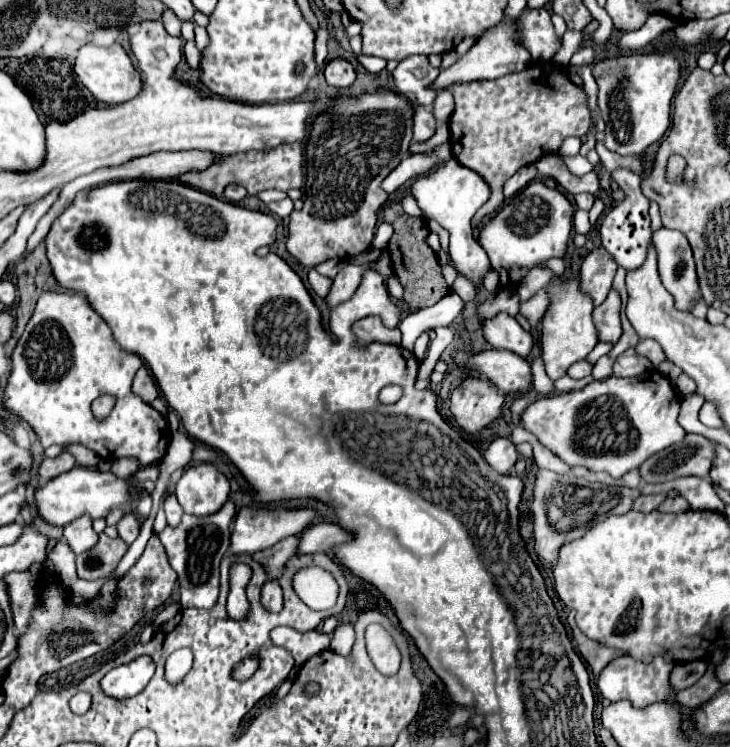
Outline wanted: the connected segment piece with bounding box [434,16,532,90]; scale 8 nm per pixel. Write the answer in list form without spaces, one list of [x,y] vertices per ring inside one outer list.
[[[504,16],[494,28],[490,28],[488,32],[484,32],[476,44],[450,68],[442,70],[434,88],[450,88],[454,82],[474,82],[474,80],[494,80],[512,72],[520,72],[522,68],[526,68],[526,64],[530,64],[530,52],[522,46],[522,42],[516,38],[518,34],[518,18],[512,16]]]

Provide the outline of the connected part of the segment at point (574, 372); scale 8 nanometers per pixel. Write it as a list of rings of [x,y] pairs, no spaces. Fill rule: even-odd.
[[[580,360],[568,368],[570,378],[582,378],[582,376],[588,376],[590,372],[592,372],[592,364],[588,364],[586,360]]]

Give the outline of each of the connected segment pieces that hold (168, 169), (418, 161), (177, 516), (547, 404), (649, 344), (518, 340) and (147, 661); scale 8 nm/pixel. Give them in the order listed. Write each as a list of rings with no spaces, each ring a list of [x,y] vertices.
[[[188,150],[188,152],[154,152],[154,154],[148,154],[148,156],[134,158],[134,160],[126,162],[126,164],[120,164],[120,166],[110,166],[110,168],[102,168],[102,170],[98,170],[98,172],[90,172],[90,174],[86,174],[86,176],[78,176],[76,180],[68,182],[68,184],[60,190],[58,202],[54,202],[52,208],[42,216],[42,220],[38,222],[34,234],[28,238],[28,248],[26,248],[26,252],[34,250],[34,246],[38,246],[38,244],[46,238],[46,234],[48,234],[48,230],[50,230],[54,218],[58,218],[58,216],[72,204],[74,196],[76,196],[80,190],[94,188],[94,186],[102,186],[102,184],[106,184],[106,182],[116,182],[116,180],[160,180],[160,178],[162,178],[162,180],[174,180],[174,178],[178,178],[178,176],[182,176],[182,174],[188,174],[188,172],[204,172],[204,170],[208,170],[210,166],[218,164],[220,160],[222,160],[220,154],[200,152],[200,150]]]
[[[448,142],[432,148],[430,152],[406,156],[383,180],[381,187],[389,195],[393,194],[409,179],[427,174],[434,168],[438,168],[440,164],[446,164],[450,158],[452,158],[452,152],[450,152],[450,144]]]
[[[168,490],[168,496],[166,496],[166,502],[164,502],[164,510],[166,510],[166,518],[168,518],[168,524],[172,526],[172,528],[176,528],[178,526],[178,522],[182,520],[182,506],[178,504],[178,500],[176,500],[176,496],[174,496],[174,492],[172,490]]]
[[[650,370],[640,378],[598,380],[584,390],[536,400],[522,416],[522,426],[538,436],[568,466],[606,470],[612,478],[638,468],[652,454],[676,444],[686,434],[678,424],[680,398],[664,374]]]
[[[640,340],[636,344],[636,352],[640,352],[642,356],[646,356],[652,362],[654,368],[658,368],[666,360],[666,354],[664,354],[662,346],[656,340]]]
[[[498,314],[494,320],[484,322],[484,336],[494,348],[510,350],[522,358],[530,356],[532,350],[532,336],[530,332],[522,330],[516,318],[508,314]]]
[[[140,656],[130,664],[114,668],[102,678],[102,690],[114,698],[136,696],[152,678],[154,660],[150,656]]]

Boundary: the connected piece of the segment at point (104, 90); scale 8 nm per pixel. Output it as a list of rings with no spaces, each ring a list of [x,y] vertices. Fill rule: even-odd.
[[[86,44],[78,50],[76,62],[74,62],[74,72],[80,78],[80,82],[92,92],[92,96],[98,102],[106,102],[106,104],[120,104],[120,102],[128,102],[132,100],[142,86],[142,78],[138,74],[138,70],[134,68],[130,56],[126,54],[126,50],[120,44],[114,44],[110,48],[102,48],[96,44]]]

